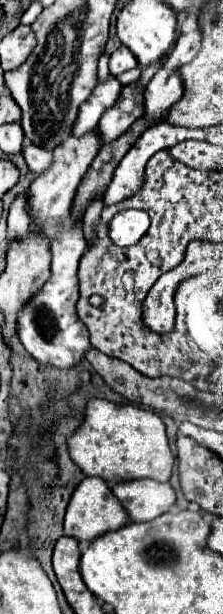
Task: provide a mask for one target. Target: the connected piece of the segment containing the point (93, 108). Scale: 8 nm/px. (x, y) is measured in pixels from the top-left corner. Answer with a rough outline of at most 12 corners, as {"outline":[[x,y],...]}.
{"outline":[[114,77],[98,83],[80,105],[72,137],[94,131],[102,113],[120,97]]}

